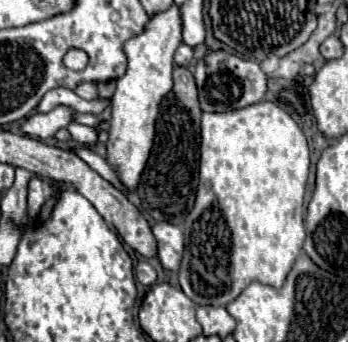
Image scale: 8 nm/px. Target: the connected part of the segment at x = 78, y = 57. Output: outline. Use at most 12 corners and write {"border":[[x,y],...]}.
{"border":[[77,48],[67,50],[63,64],[71,70],[83,70],[89,56]]}

